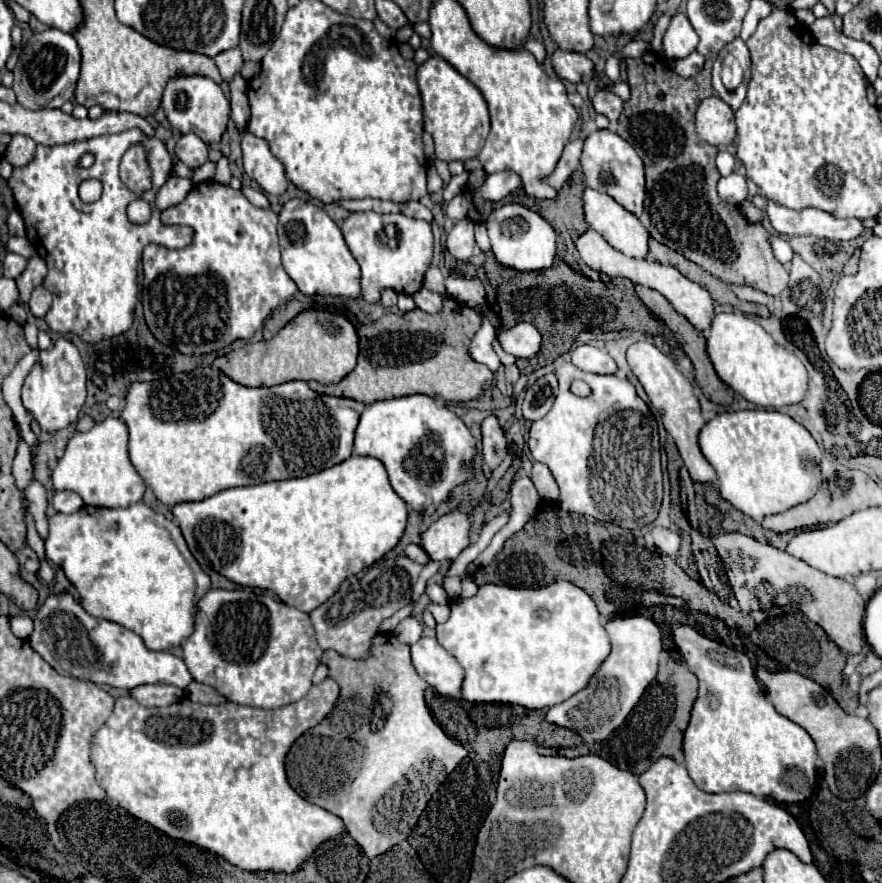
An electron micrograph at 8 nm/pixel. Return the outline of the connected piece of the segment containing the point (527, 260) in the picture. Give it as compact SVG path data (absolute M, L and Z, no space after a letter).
M508 203L492 211L492 215L486 221L486 227L492 243L492 253L496 255L496 261L504 267L516 271L542 271L552 265L556 255L556 233L550 227L550 223L538 213L518 203Z

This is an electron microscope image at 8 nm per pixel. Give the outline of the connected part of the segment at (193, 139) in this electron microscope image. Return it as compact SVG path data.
M194 133L182 135L174 147L174 155L188 167L198 169L208 161L208 147L202 139L198 139Z

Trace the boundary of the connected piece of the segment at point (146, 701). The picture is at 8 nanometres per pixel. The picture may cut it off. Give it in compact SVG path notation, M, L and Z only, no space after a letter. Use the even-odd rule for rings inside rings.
M140 685L130 691L130 695L144 707L168 707L184 697L184 691L172 685Z

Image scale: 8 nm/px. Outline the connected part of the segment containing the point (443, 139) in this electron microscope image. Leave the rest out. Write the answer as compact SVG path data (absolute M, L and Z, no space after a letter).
M434 55L418 67L418 85L424 105L424 129L434 137L436 157L442 161L466 161L478 157L490 133L488 107L482 93L462 77L448 61Z

